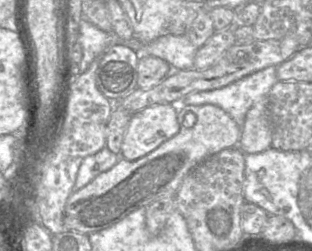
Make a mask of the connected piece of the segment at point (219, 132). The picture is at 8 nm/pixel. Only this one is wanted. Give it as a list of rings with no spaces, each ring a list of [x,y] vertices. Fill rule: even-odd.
[[[177,104],[177,119],[180,124],[179,132],[163,142],[158,148],[134,161],[120,158],[111,169],[96,176],[83,188],[73,191],[64,207],[64,229],[89,235],[112,226],[131,212],[142,207],[147,207],[162,197],[174,197],[184,177],[194,167],[223,149],[238,146],[241,127],[227,112],[216,105]],[[188,112],[193,112],[192,114],[196,116],[196,122],[192,127],[185,126],[184,119]]]

